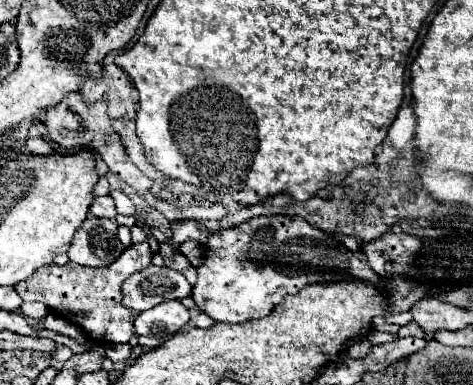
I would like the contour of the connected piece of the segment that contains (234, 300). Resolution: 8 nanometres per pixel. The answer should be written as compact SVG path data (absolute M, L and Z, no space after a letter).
M259 216L247 222L241 222L235 228L219 230L209 236L205 244L205 260L197 268L197 282L193 286L195 304L211 316L215 322L247 322L251 318L267 316L287 294L297 294L309 284L331 284L345 280L361 280L377 286L381 294L385 292L385 280L377 276L365 262L361 262L351 250L347 250L333 234L311 226L299 216Z

